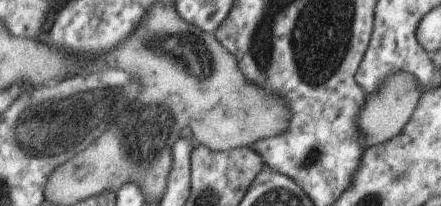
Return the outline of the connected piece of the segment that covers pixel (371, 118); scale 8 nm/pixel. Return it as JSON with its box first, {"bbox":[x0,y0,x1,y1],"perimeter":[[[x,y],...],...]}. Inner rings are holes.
{"bbox":[358,72,424,149],"perimeter":[[[396,72],[395,76],[388,76],[386,83],[378,92],[365,93],[366,103],[358,115],[359,129],[363,133],[363,147],[367,149],[398,136],[411,119],[422,93],[424,89],[421,89],[419,81],[411,73],[406,72]]]}

